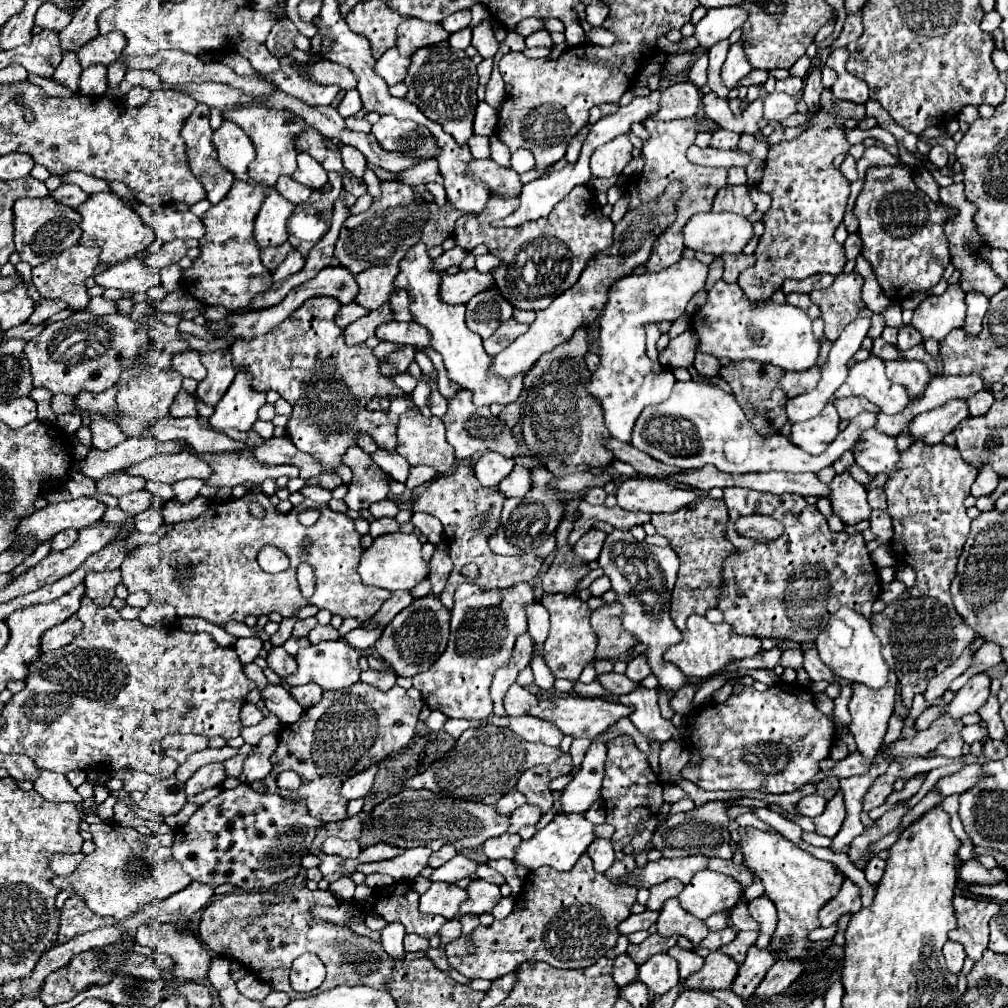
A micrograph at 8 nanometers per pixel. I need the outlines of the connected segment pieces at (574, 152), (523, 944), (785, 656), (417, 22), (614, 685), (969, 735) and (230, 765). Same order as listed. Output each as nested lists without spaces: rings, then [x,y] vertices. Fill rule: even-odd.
[[[588,128],[580,130],[580,134],[576,134],[576,138],[572,138],[572,142],[568,144],[568,152],[566,152],[566,160],[568,160],[568,164],[576,164],[576,158],[580,156],[580,146],[582,146],[586,134],[588,134]]]
[[[582,854],[574,868],[568,872],[558,872],[550,866],[540,866],[538,870],[532,870],[528,878],[522,880],[522,892],[516,896],[514,910],[508,918],[494,920],[494,924],[490,926],[478,926],[470,938],[460,936],[452,944],[446,944],[444,952],[450,966],[470,978],[496,980],[506,972],[516,971],[516,968],[526,960],[544,960],[556,968],[588,968],[600,956],[604,956],[608,948],[616,944],[616,926],[630,916],[630,908],[634,902],[636,886],[614,886],[612,882],[608,882],[608,878],[604,878],[604,874],[598,874],[592,868],[592,860],[586,854]],[[469,940],[474,940],[478,948],[474,953],[467,949]]]
[[[784,648],[782,650],[782,660],[780,660],[780,664],[784,666],[784,668],[794,668],[794,670],[798,670],[798,668],[802,668],[802,662],[804,662],[804,658],[802,658],[802,652],[800,650],[792,650],[792,648]]]
[[[408,18],[398,26],[396,48],[404,56],[412,56],[420,46],[432,46],[436,42],[448,40],[448,32],[438,22],[426,22],[420,18]]]
[[[610,672],[610,674],[602,674],[598,676],[598,680],[602,682],[602,686],[606,686],[612,694],[616,696],[622,696],[622,694],[628,694],[632,690],[636,690],[640,684],[638,682],[632,682],[630,678],[626,678],[624,674],[616,674],[616,672]]]
[[[972,724],[972,726],[964,726],[964,732],[960,732],[964,742],[986,742],[990,736],[986,732],[986,728],[982,728],[980,724]]]
[[[238,754],[238,756],[230,758],[230,760],[226,760],[226,762],[224,762],[224,768],[228,770],[228,776],[238,778],[238,776],[242,774],[242,762],[244,762],[248,756],[250,756],[250,754]]]

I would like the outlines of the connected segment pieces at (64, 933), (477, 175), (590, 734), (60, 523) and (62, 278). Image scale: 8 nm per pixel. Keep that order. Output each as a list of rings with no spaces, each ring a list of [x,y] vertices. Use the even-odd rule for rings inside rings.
[[[70,896],[60,910],[58,944],[66,944],[70,938],[96,930],[96,928],[102,928],[102,926],[116,926],[116,920],[98,916],[96,912],[88,910],[88,906],[84,906],[82,898]]]
[[[472,160],[464,170],[466,178],[480,180],[486,184],[488,192],[500,198],[516,198],[522,190],[520,178],[514,170],[498,166],[494,160]]]
[[[554,696],[554,698],[546,698],[540,700],[538,706],[534,706],[532,710],[528,710],[530,716],[536,716],[540,720],[548,720],[554,726],[558,726],[562,730],[562,734],[570,734],[572,738],[596,738],[600,732],[608,730],[610,724],[618,722],[618,718],[628,716],[632,710],[628,710],[628,706],[620,704],[620,702],[610,702],[604,698],[582,698],[582,696]]]
[[[80,496],[68,502],[48,504],[24,518],[24,522],[18,528],[16,540],[32,534],[40,544],[66,528],[80,530],[84,526],[90,526],[92,522],[100,520],[106,510],[108,506],[94,496]]]
[[[76,244],[68,250],[64,250],[62,254],[50,258],[46,264],[40,264],[40,266],[32,268],[32,282],[34,282],[36,290],[42,294],[42,298],[62,300],[62,302],[68,304],[68,310],[78,312],[78,310],[84,310],[90,302],[88,288],[86,288],[86,278],[94,276],[98,266],[100,266],[100,248],[98,246]]]

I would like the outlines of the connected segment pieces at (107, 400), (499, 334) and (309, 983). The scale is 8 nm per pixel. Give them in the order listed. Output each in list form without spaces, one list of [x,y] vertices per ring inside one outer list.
[[[116,386],[100,392],[100,394],[92,394],[92,392],[80,392],[78,396],[74,396],[74,404],[80,410],[90,410],[90,412],[104,412],[104,410],[112,410],[112,406],[116,406]]]
[[[510,318],[510,320],[502,322],[502,324],[498,326],[498,330],[496,330],[488,340],[484,340],[484,350],[486,350],[490,356],[496,356],[496,354],[502,352],[508,344],[512,344],[514,338],[518,338],[518,336],[524,334],[526,330],[528,330],[526,324],[520,324],[520,322],[516,322],[514,318]]]
[[[309,952],[296,958],[290,968],[290,984],[296,992],[316,990],[323,983],[325,976],[324,964],[318,956]]]

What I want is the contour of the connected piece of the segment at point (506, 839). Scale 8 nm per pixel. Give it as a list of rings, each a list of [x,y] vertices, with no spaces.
[[[502,834],[496,838],[488,838],[484,842],[484,854],[490,860],[496,858],[514,858],[516,854],[516,846],[522,842],[522,838],[518,834]]]

